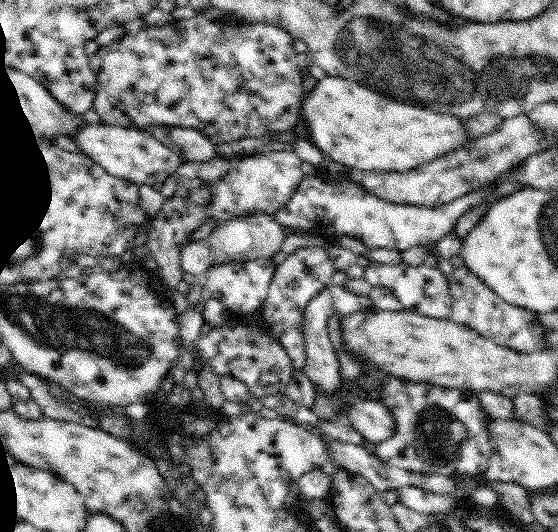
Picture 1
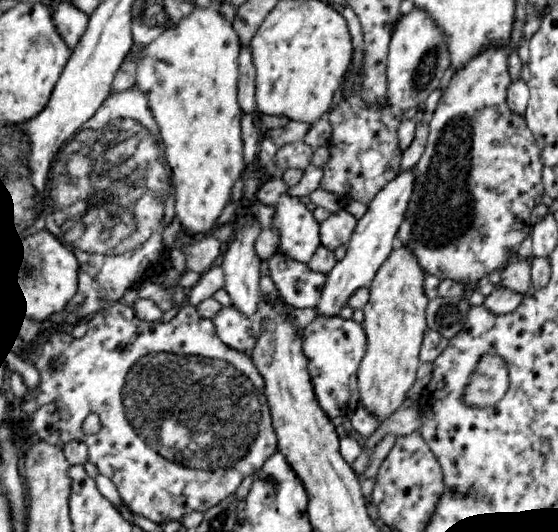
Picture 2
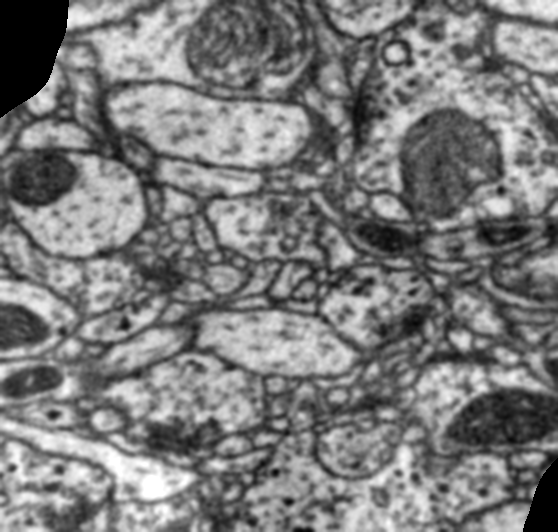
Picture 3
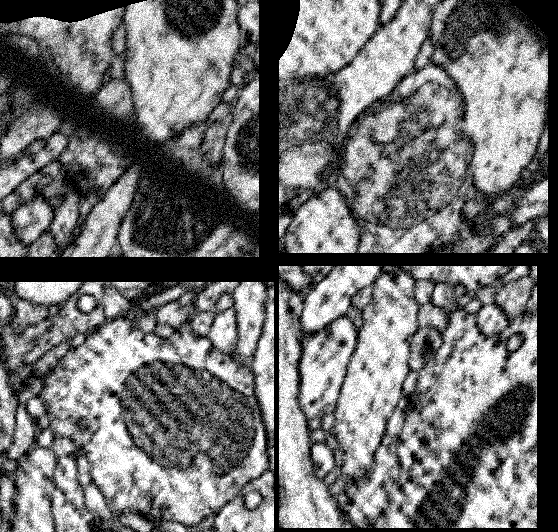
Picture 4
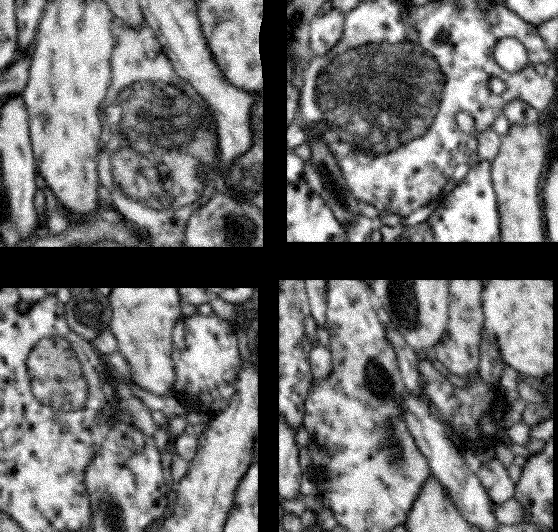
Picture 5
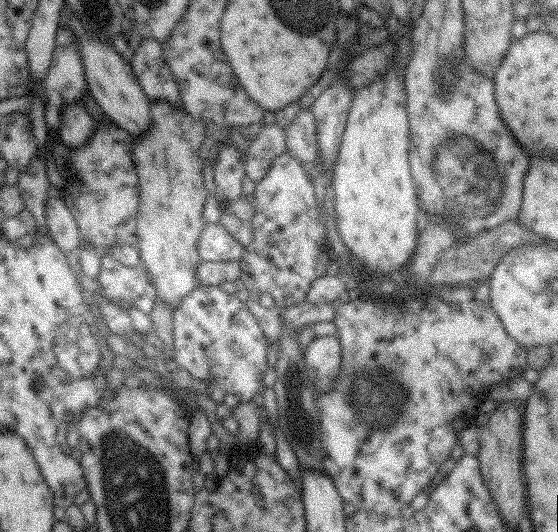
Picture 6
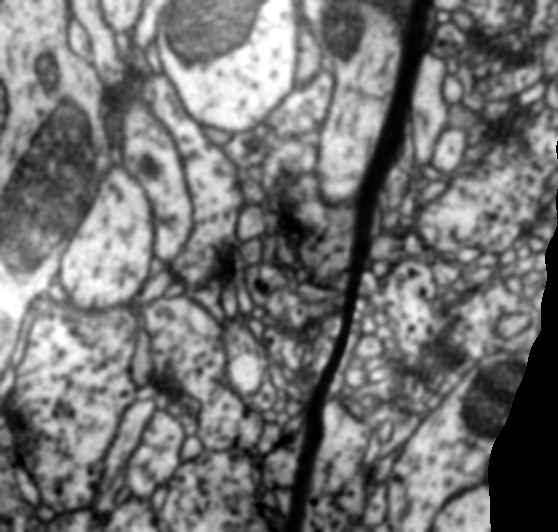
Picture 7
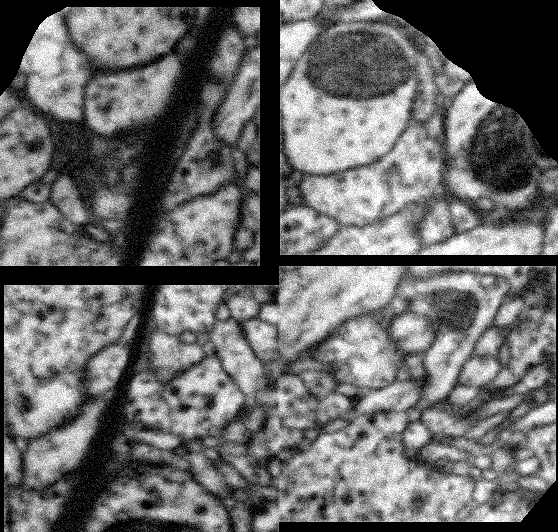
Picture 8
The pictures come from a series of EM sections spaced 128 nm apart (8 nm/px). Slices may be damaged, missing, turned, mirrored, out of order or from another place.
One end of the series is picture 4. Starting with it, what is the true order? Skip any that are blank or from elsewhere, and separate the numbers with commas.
4, 2, 5, 3, 6, 8, 1, 7

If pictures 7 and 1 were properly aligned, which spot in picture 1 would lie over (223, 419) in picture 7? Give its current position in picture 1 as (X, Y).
(178, 223)

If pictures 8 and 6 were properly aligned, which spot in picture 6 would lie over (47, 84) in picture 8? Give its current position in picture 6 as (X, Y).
(552, 221)

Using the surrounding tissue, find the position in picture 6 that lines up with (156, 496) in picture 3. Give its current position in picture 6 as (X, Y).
(1, 157)

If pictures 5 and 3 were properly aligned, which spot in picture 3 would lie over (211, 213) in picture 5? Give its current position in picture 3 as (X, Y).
(324, 4)

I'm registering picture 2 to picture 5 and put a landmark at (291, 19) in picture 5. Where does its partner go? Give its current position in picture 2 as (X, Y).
(276, 334)

